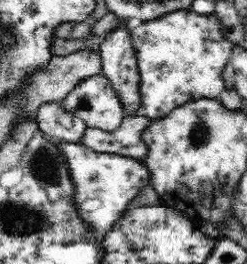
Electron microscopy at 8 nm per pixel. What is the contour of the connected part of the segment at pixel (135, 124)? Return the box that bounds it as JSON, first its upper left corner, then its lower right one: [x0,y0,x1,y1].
[82,115,152,159]

